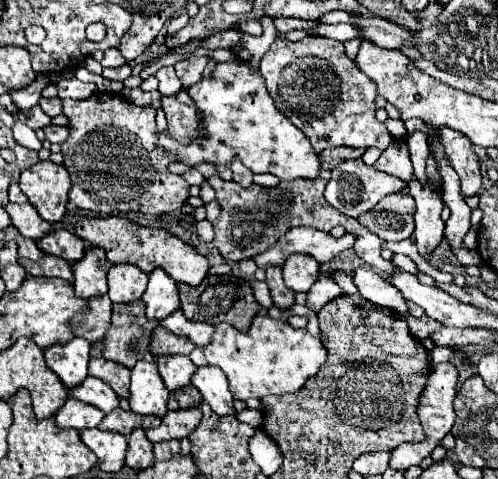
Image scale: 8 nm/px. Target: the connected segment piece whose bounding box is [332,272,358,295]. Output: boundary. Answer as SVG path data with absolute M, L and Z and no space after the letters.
M337 272L332 275L332 279L343 289L344 295L352 295L358 292L357 287L353 284L353 280L350 275Z

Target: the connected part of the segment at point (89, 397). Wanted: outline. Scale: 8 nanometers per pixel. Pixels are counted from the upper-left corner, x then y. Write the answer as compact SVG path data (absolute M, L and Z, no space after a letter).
M87 376L85 382L77 390L73 390L71 396L85 404L99 408L103 414L109 414L115 408L119 408L119 398L113 392L113 388L105 386L105 382L101 382L99 378L93 378L93 376Z

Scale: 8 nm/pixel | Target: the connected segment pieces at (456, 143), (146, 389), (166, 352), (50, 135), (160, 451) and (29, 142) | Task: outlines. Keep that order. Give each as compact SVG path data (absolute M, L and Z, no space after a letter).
M439 130L439 142L445 150L445 158L453 166L453 170L459 174L461 180L461 196L469 198L479 194L481 190L481 170L479 160L473 154L473 144L467 142L463 134L457 134L457 130Z
M137 362L131 370L131 410L141 416L159 416L167 414L169 390L163 384L155 362Z
M157 326L151 334L151 354L153 358L159 356L189 356L193 350L193 342L187 338L177 338L175 334L169 334L163 326Z
M45 126L43 132L45 132L45 138L47 138L51 144L61 144L61 142L65 142L65 138L67 138L67 134L69 134L69 130L67 130L65 126Z
M179 440L157 442L153 448L155 448L155 460L169 460L173 454L179 452Z
M19 119L15 120L13 136L15 136L17 144L21 144L21 146L31 148L31 150L35 150L35 152L41 150L41 142L39 142L39 138L35 136L35 132L29 130L29 126L25 126L25 124L23 124Z

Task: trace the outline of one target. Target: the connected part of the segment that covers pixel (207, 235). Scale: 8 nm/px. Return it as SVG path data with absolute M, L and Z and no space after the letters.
M207 220L197 222L197 234L199 234L199 238L201 238L203 242L211 242L211 240L215 238L213 226L211 226L211 222L207 222Z

